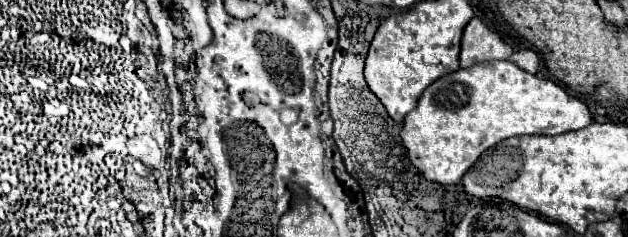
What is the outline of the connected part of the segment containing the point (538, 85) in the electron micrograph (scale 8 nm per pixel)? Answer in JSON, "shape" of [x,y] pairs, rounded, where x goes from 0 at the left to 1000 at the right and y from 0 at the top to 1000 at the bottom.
{"shape":[[[774,257],[758,266],[745,291],[729,291],[694,333],[666,418],[659,468],[643,494],[637,578],[643,595],[653,679],[669,713],[682,764],[697,764],[701,781],[726,781],[736,738],[758,688],[758,671],[783,612],[818,578],[818,570],[892,570],[904,553],[927,544],[943,519],[943,485],[930,426],[908,409],[895,367],[876,333],[857,333],[822,283],[812,257]]]}

